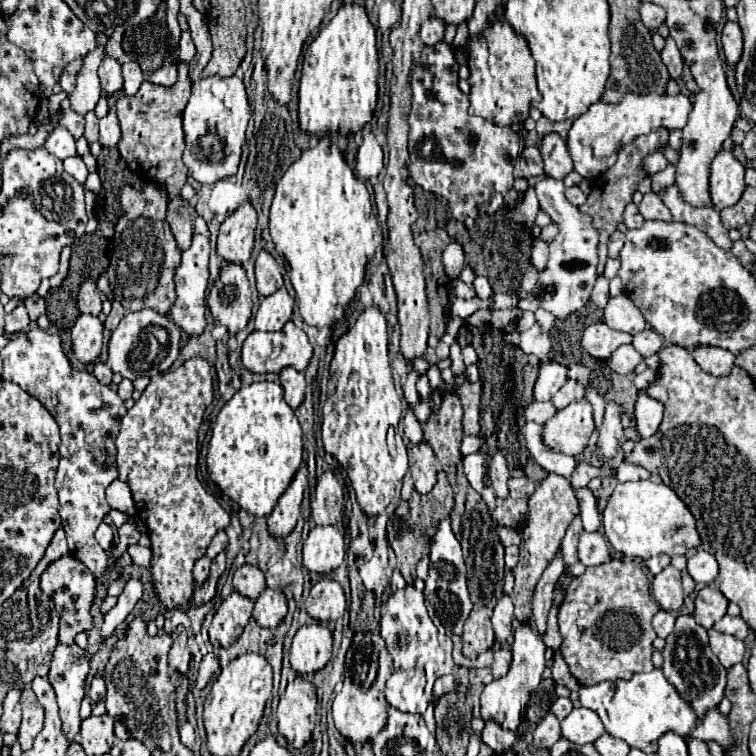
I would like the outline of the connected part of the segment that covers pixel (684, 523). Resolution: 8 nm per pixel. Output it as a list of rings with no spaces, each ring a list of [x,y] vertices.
[[[651,480],[621,482],[615,486],[609,506],[603,512],[603,528],[611,546],[631,558],[651,558],[661,552],[671,552],[669,556],[685,554],[687,548],[701,546],[699,532],[695,526],[695,516],[679,500],[679,496],[667,484],[655,484]]]

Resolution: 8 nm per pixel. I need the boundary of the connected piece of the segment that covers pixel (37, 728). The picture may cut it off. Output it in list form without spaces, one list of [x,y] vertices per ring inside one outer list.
[[[29,686],[21,690],[21,708],[23,708],[23,720],[19,726],[19,744],[23,750],[29,750],[33,746],[35,736],[43,730],[43,706],[39,704],[37,696]]]

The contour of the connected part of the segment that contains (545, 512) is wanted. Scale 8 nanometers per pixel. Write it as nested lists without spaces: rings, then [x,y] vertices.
[[[549,474],[539,488],[529,498],[529,512],[527,512],[527,524],[523,528],[523,546],[519,546],[519,564],[515,566],[515,582],[519,580],[531,580],[533,588],[537,580],[541,578],[547,564],[555,558],[555,554],[561,550],[561,540],[571,524],[571,520],[579,514],[579,502],[573,496],[571,484],[567,478],[559,474]]]

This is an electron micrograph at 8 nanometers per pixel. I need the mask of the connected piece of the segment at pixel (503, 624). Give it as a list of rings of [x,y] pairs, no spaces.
[[[503,596],[497,602],[495,612],[493,612],[493,628],[497,630],[495,634],[499,640],[505,640],[505,638],[509,638],[509,634],[513,634],[511,622],[513,622],[513,604],[511,604],[509,596]]]

